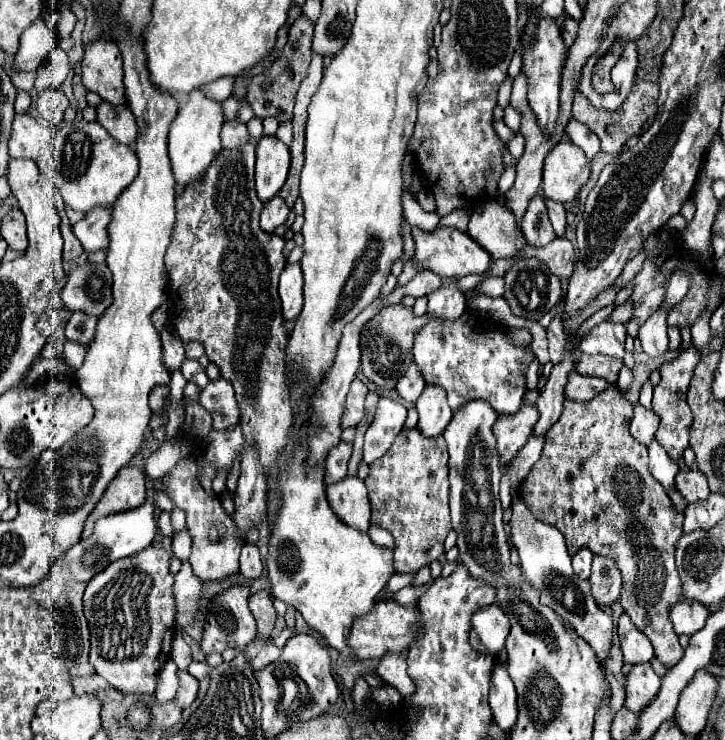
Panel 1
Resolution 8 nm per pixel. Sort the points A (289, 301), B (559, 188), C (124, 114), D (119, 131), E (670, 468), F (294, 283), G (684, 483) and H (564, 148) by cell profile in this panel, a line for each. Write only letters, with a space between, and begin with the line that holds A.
A F
B H
C D
E
G

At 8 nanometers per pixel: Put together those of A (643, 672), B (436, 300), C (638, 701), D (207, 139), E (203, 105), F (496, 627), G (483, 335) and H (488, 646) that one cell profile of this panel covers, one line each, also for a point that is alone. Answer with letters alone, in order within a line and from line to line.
A C
B
D E
F H
G

